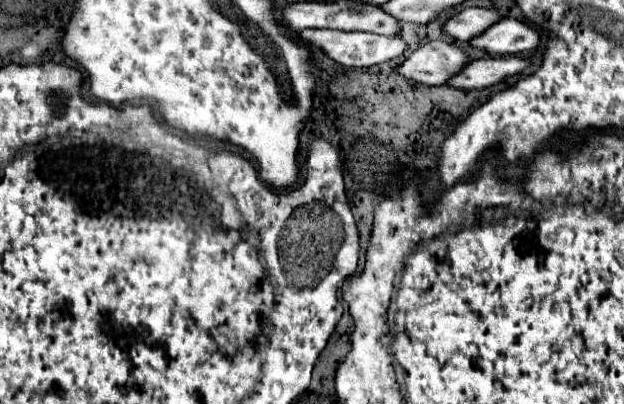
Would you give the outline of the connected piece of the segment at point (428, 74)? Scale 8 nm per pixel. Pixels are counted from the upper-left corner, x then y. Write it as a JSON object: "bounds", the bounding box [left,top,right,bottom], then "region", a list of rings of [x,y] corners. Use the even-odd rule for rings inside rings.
{"bounds":[397,41,471,85],"region":[[[431,41],[423,43],[411,53],[411,57],[403,59],[397,65],[397,73],[423,85],[443,85],[447,79],[451,79],[451,75],[463,71],[469,61],[471,57],[459,47],[445,41]]]}

